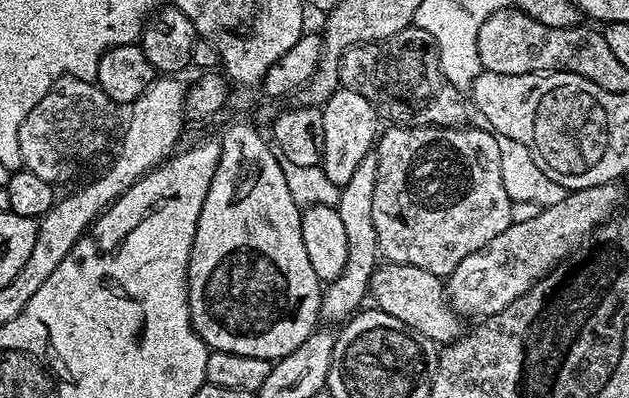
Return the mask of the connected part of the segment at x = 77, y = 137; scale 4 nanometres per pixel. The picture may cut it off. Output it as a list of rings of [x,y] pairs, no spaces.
[[[59,77],[26,115],[18,131],[23,168],[53,183],[68,181],[83,165],[88,165],[108,145],[116,129],[118,106],[100,86],[77,77]]]

